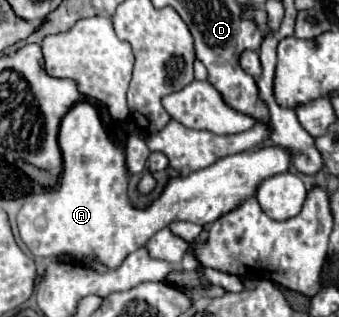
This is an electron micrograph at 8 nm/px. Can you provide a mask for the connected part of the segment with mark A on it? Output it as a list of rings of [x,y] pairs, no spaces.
[[[80,101],[78,105],[66,113],[58,133],[64,157],[60,187],[26,197],[26,203],[18,211],[20,237],[32,255],[38,257],[68,255],[76,261],[94,257],[94,261],[110,271],[118,269],[130,253],[144,247],[170,221],[214,223],[246,199],[256,197],[256,189],[264,179],[288,171],[292,163],[290,151],[278,145],[230,155],[188,177],[170,179],[162,195],[148,209],[140,211],[128,203],[128,171],[122,149],[108,137],[98,109],[90,107],[90,101]]]

